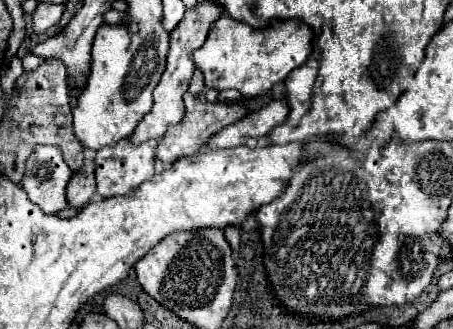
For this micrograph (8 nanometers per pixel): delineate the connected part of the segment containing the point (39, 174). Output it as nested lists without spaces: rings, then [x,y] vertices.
[[[37,146],[27,160],[21,188],[43,212],[57,214],[69,206],[65,200],[65,188],[71,174],[71,168],[55,146]]]

